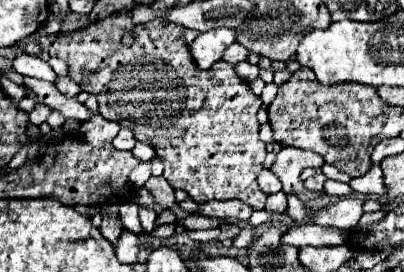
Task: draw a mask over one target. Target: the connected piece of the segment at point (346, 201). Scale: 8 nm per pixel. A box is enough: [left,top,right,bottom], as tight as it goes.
[310,197,362,231]

